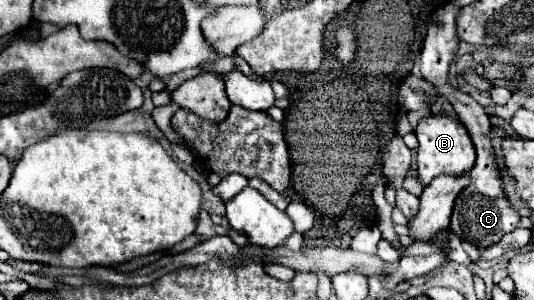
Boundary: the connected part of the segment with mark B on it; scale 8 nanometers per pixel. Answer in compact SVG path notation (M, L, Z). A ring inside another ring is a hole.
M437 113L437 115L427 115L419 121L415 127L415 135L419 139L419 149L417 149L417 171L419 171L419 181L423 185L429 185L433 177L449 173L449 175L461 175L471 171L475 163L475 147L473 141L461 125L459 119L451 119L447 113Z

